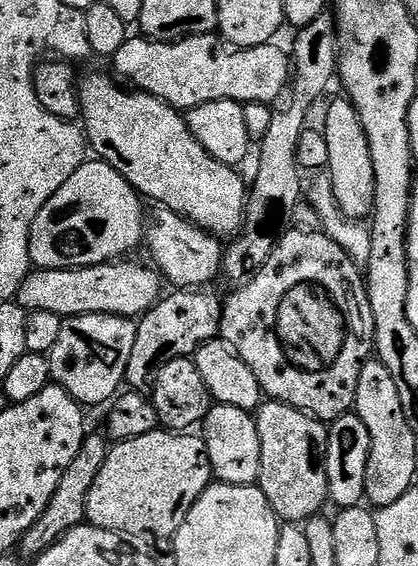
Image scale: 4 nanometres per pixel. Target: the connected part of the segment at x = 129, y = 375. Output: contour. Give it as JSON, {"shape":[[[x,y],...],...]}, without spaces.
{"shape":[[[205,289],[176,290],[165,295],[137,323],[136,343],[132,348],[126,371],[127,385],[143,394],[154,389],[157,369],[160,365],[191,357],[208,339],[206,333],[206,294]]]}

